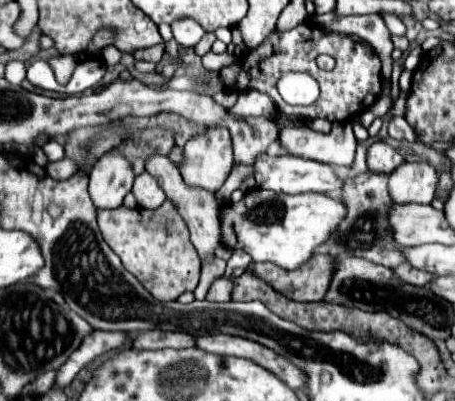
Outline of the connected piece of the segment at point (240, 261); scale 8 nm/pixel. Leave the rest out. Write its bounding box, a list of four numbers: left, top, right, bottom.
[225,250,251,276]

